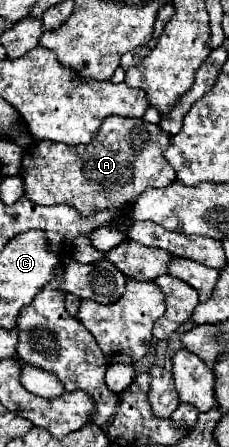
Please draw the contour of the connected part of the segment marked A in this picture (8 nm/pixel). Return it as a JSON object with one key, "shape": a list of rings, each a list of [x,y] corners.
{"shape":[[[123,116],[105,118],[101,132],[97,132],[97,140],[87,146],[53,144],[47,140],[33,142],[21,160],[19,176],[23,178],[23,196],[43,206],[71,204],[81,216],[105,208],[129,212],[131,204],[145,188],[169,186],[175,180],[175,170],[165,160],[165,144],[161,142],[167,144],[169,138],[161,132],[159,124]]]}

